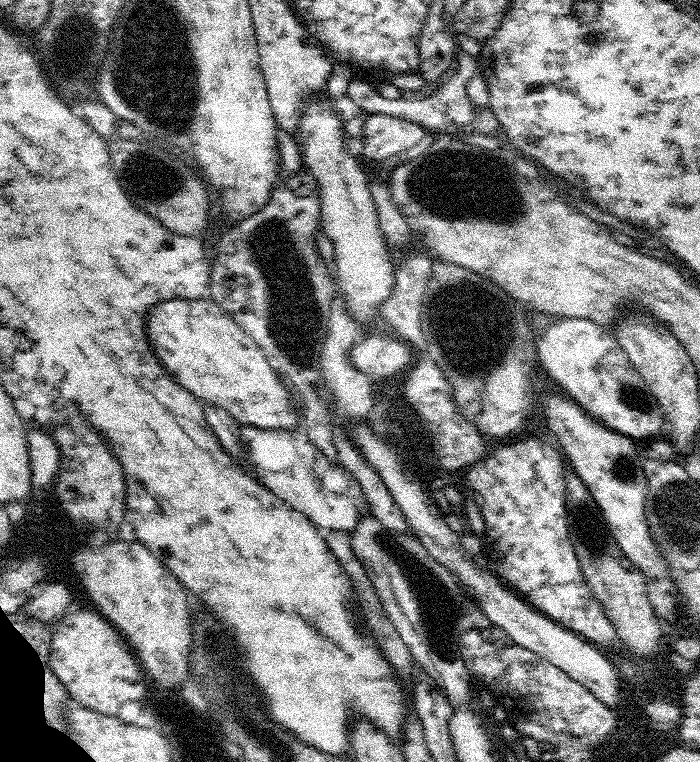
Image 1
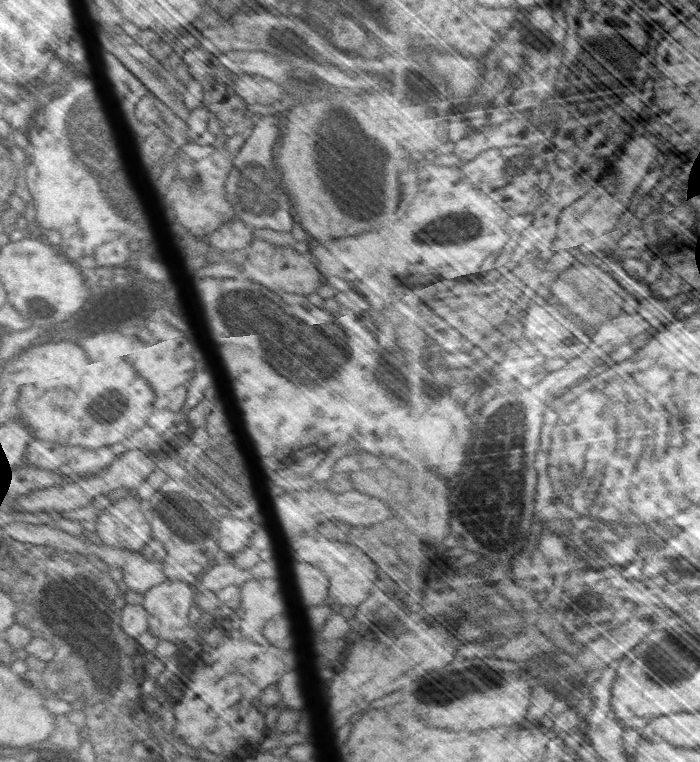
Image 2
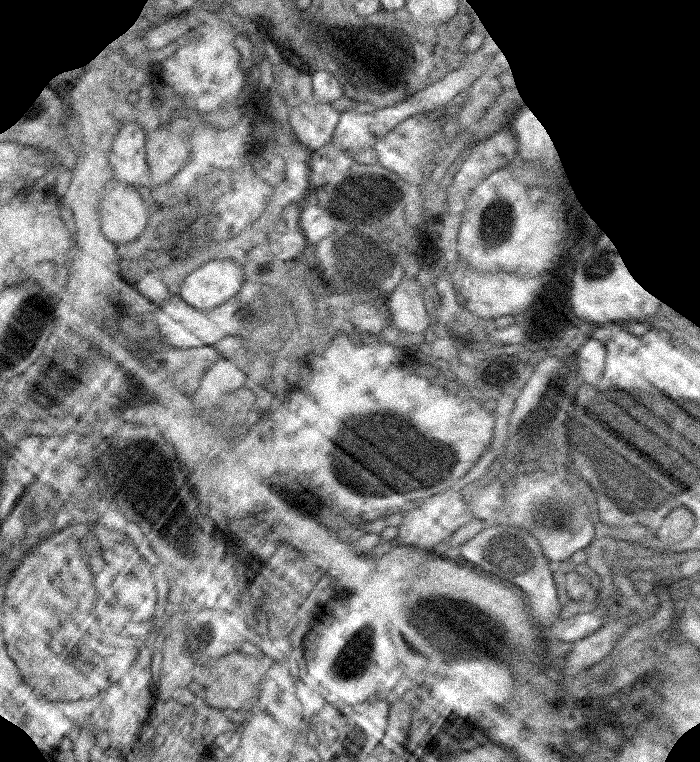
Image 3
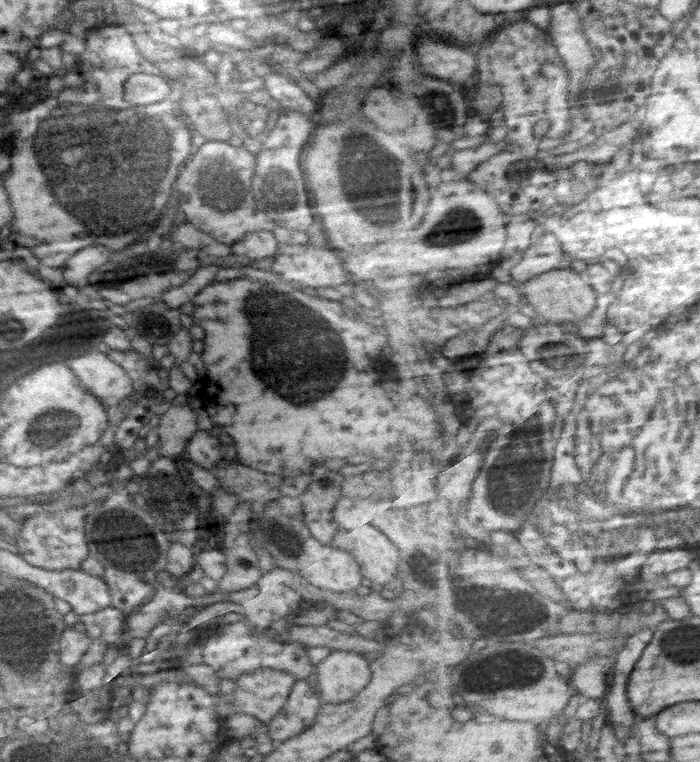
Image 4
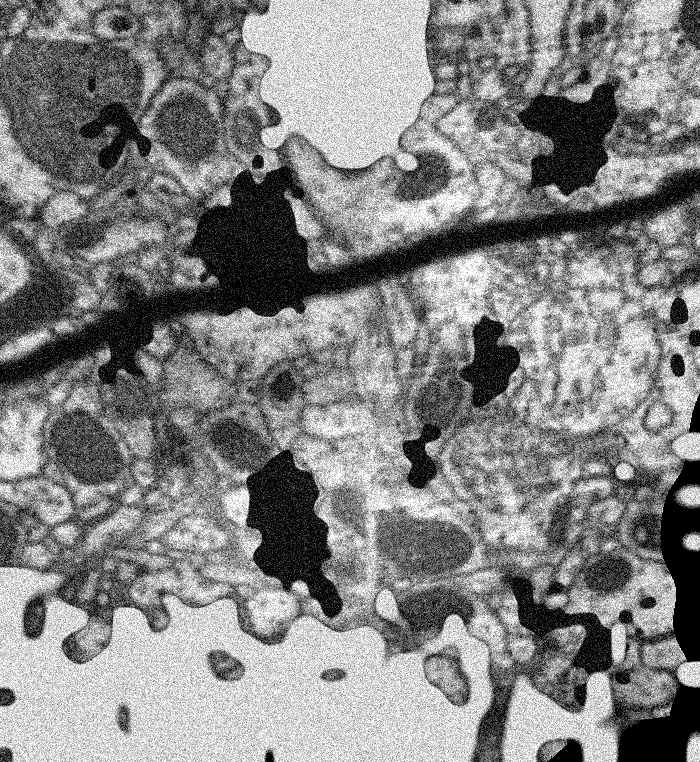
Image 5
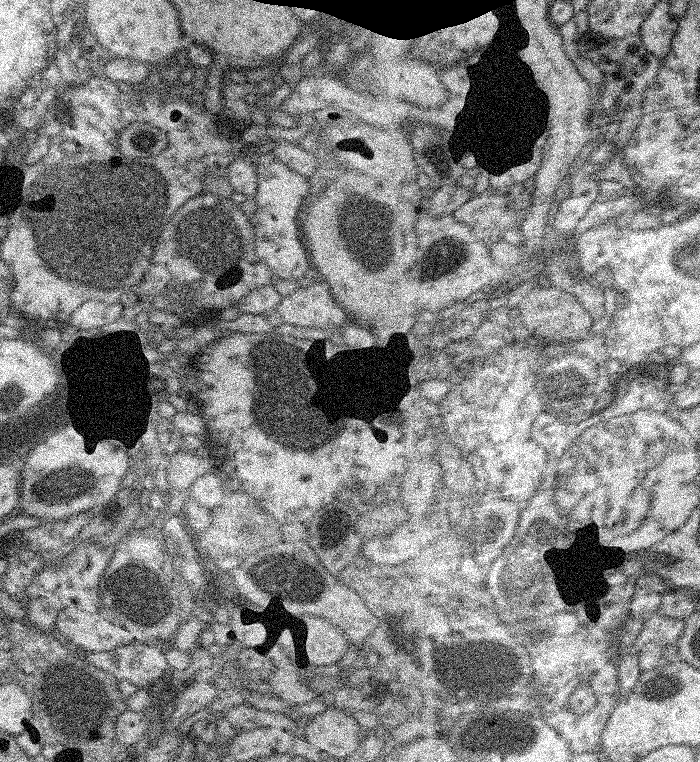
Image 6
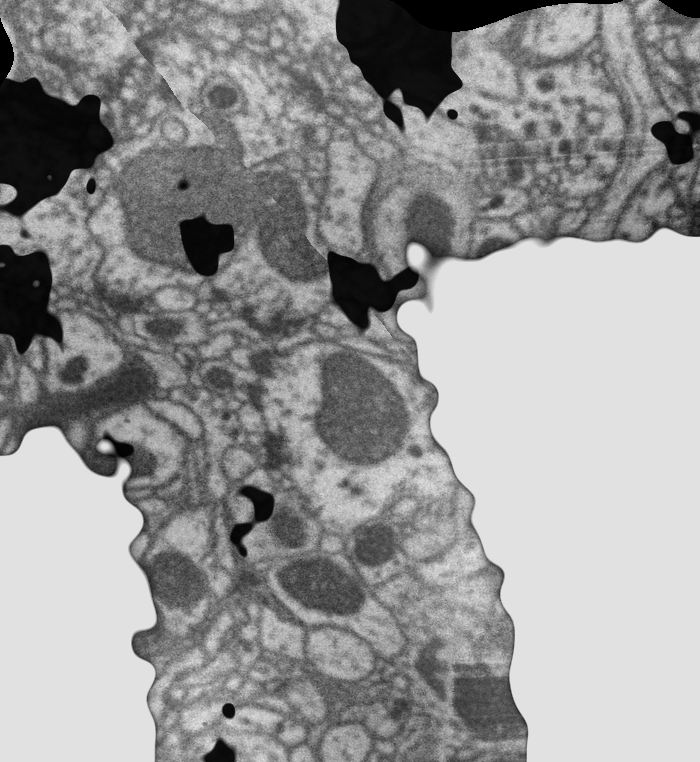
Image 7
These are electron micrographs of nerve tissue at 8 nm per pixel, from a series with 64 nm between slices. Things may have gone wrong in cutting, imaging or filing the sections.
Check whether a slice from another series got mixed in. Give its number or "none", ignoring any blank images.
1

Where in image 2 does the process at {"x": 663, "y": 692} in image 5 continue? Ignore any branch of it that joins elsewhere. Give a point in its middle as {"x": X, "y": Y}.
{"x": 665, "y": 761}

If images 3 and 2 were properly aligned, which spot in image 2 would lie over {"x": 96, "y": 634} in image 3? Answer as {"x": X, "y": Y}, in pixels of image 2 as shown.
{"x": 645, "y": 418}

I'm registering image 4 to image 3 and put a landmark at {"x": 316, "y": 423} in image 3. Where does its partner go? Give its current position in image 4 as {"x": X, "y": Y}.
{"x": 319, "y": 420}

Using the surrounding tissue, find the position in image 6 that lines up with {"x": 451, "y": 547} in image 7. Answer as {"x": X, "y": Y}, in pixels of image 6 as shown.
{"x": 407, "y": 519}

